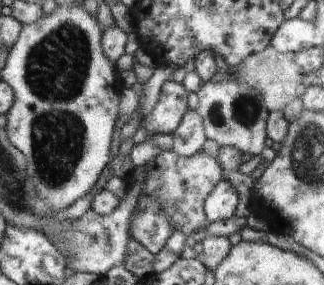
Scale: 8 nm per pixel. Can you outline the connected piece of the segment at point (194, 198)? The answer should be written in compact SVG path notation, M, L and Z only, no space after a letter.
M174 151L160 152L144 167L146 178L142 195L153 198L161 204L161 211L173 223L173 232L182 232L185 236L199 230L205 230L208 222L204 203L214 187L225 177L217 159L200 151L192 156L181 157Z

